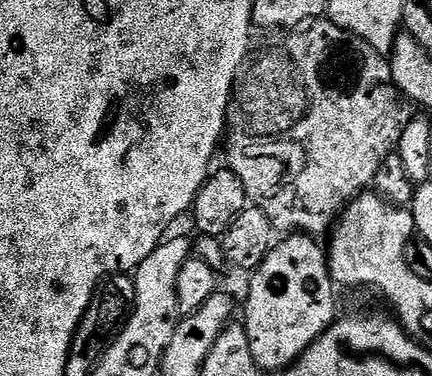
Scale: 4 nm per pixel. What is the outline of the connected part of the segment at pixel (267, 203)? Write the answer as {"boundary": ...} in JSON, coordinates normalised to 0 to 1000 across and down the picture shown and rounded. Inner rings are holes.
{"boundary":[[[734,48],[701,80],[667,80],[641,96],[648,98],[625,109],[595,149],[590,141],[572,162],[560,191],[560,210],[539,242],[537,266],[528,277],[523,394],[528,383],[530,428],[525,426],[525,434],[537,457],[551,463],[551,473],[560,473],[560,495],[569,495],[576,545],[606,556],[616,580],[625,580],[632,609],[648,614],[650,606],[650,620],[657,622],[741,622],[731,617],[750,614],[757,620],[775,598],[796,551],[868,481],[875,441],[884,441],[884,431],[896,420],[900,404],[924,386],[931,346],[940,346],[949,316],[947,279],[940,274],[938,258],[928,255],[926,242],[919,239],[917,226],[907,221],[907,173],[900,152],[891,141],[866,133],[866,122],[856,122],[838,98],[792,80],[792,69],[771,64],[766,53]],[[602,372],[639,375],[632,383],[602,386]]]}

